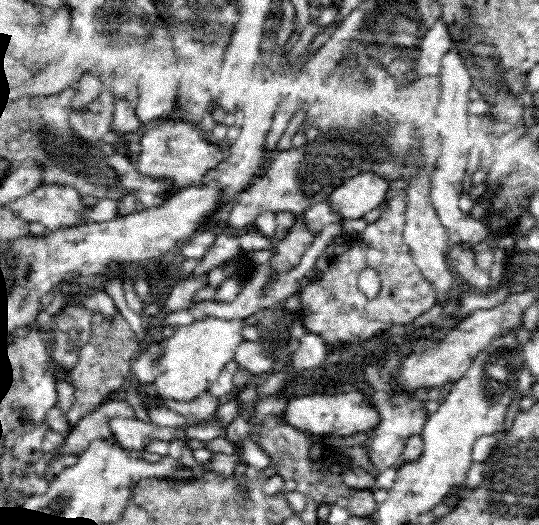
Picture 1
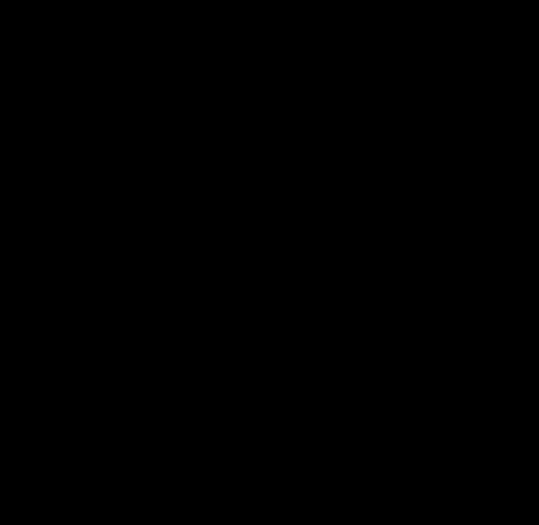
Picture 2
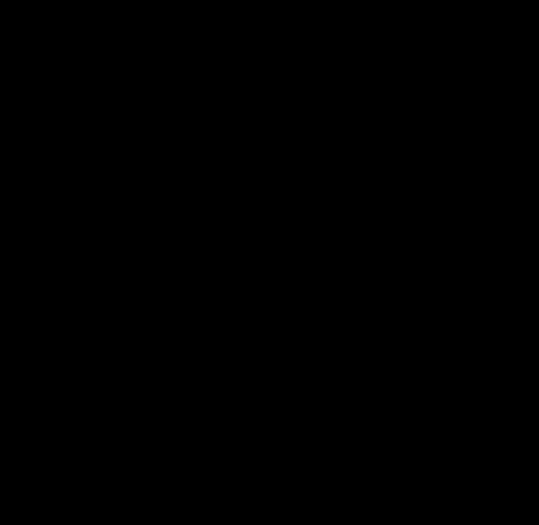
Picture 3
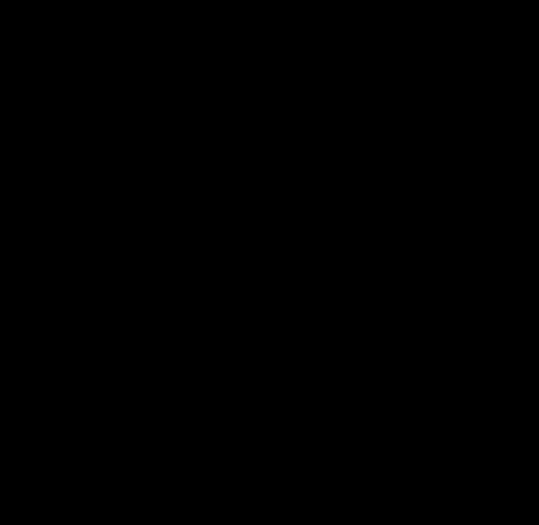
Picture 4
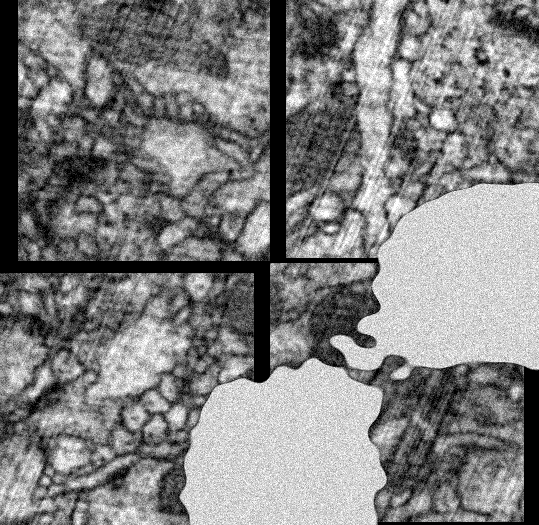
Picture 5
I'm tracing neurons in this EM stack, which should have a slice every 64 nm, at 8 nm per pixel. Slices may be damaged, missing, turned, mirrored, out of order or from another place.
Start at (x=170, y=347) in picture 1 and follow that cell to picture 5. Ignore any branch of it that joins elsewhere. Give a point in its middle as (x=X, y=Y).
(x=134, y=361)

